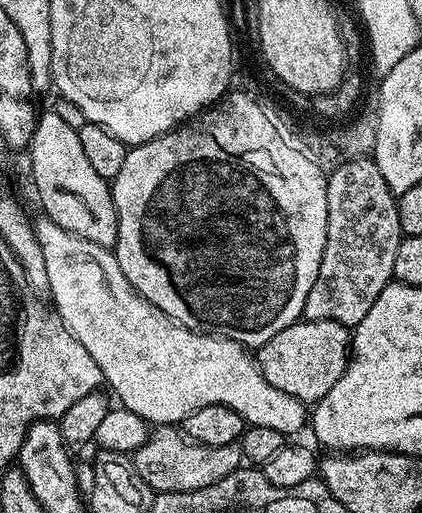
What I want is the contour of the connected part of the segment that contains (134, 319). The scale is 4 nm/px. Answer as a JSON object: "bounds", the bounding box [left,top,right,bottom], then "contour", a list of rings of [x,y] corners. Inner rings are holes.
{"bounds":[34,217,310,437],"contour":[[[46,217],[37,218],[34,226],[38,245],[42,245],[42,261],[46,261],[51,306],[71,335],[82,341],[86,353],[98,361],[105,384],[109,388],[112,386],[111,394],[120,398],[117,399],[119,406],[130,409],[130,413],[138,413],[149,425],[180,425],[190,413],[198,413],[198,409],[206,409],[206,405],[226,405],[226,409],[234,409],[234,413],[244,418],[248,427],[278,429],[285,437],[298,434],[303,427],[305,430],[310,419],[305,404],[290,397],[290,393],[282,393],[282,389],[274,389],[274,385],[262,377],[260,367],[244,344],[227,339],[225,335],[201,333],[175,323],[133,289],[109,248],[66,233],[66,229],[54,225],[54,221]]]}

